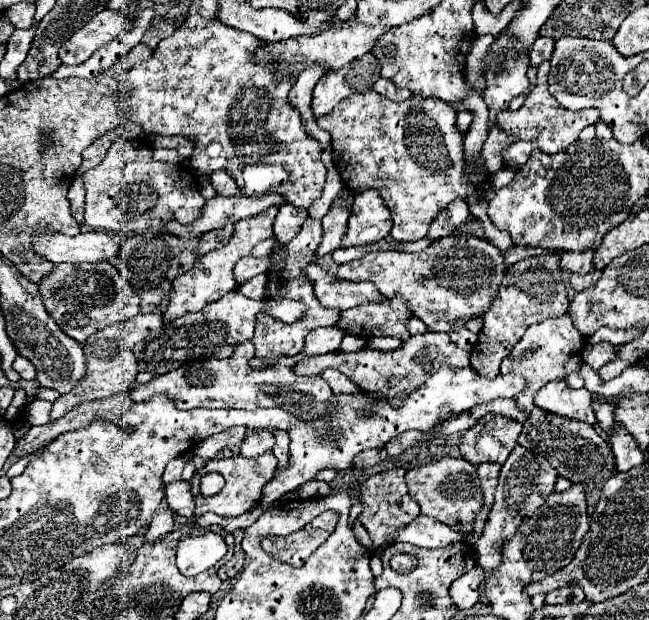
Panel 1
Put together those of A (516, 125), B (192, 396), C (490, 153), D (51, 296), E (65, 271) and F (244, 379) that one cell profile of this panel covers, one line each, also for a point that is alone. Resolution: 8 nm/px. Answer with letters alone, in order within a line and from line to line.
A
B F
C
D E

